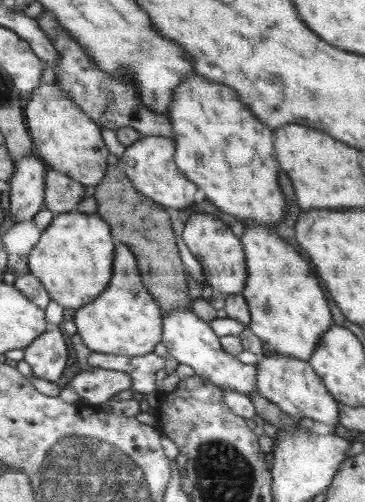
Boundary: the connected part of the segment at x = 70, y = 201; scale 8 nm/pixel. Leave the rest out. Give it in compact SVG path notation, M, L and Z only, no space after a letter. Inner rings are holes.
M48 166L43 208L50 210L53 216L75 211L76 205L86 197L85 189L86 186L74 178Z

